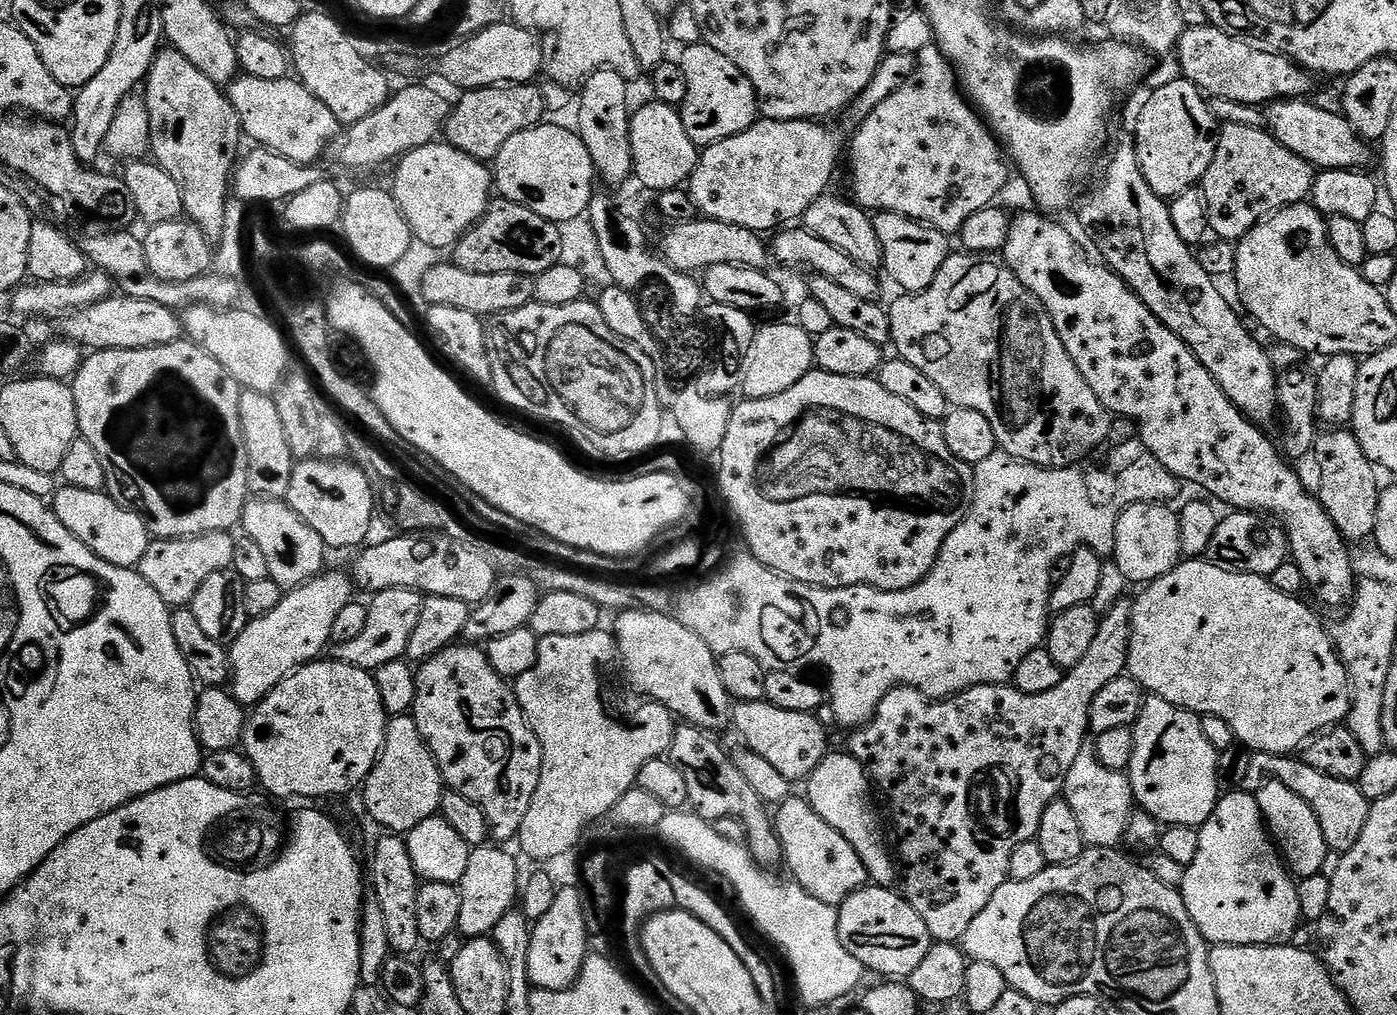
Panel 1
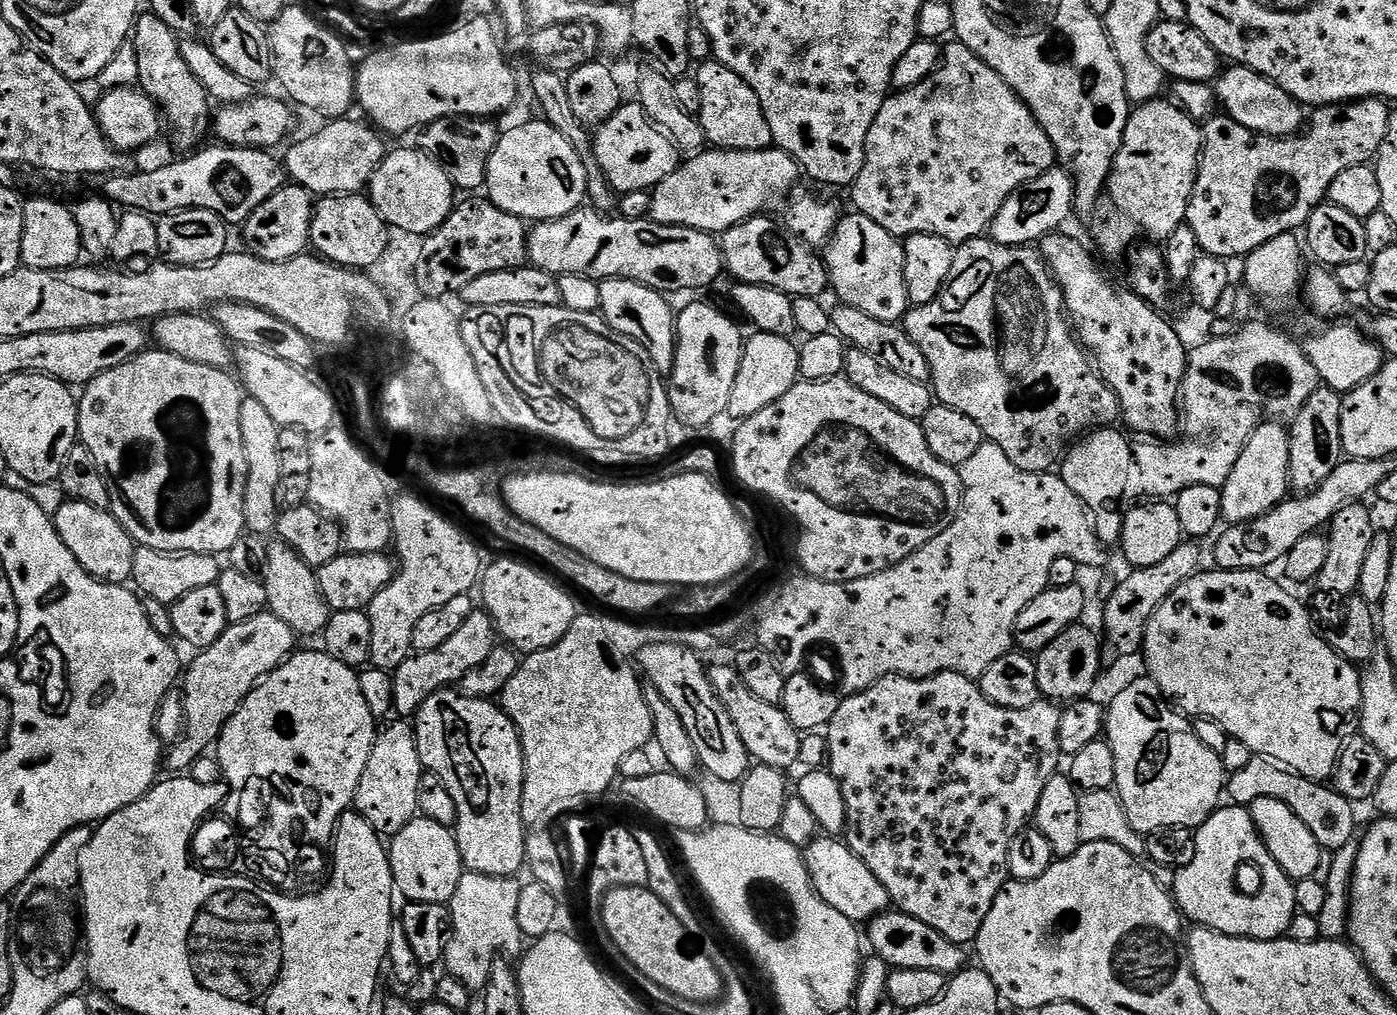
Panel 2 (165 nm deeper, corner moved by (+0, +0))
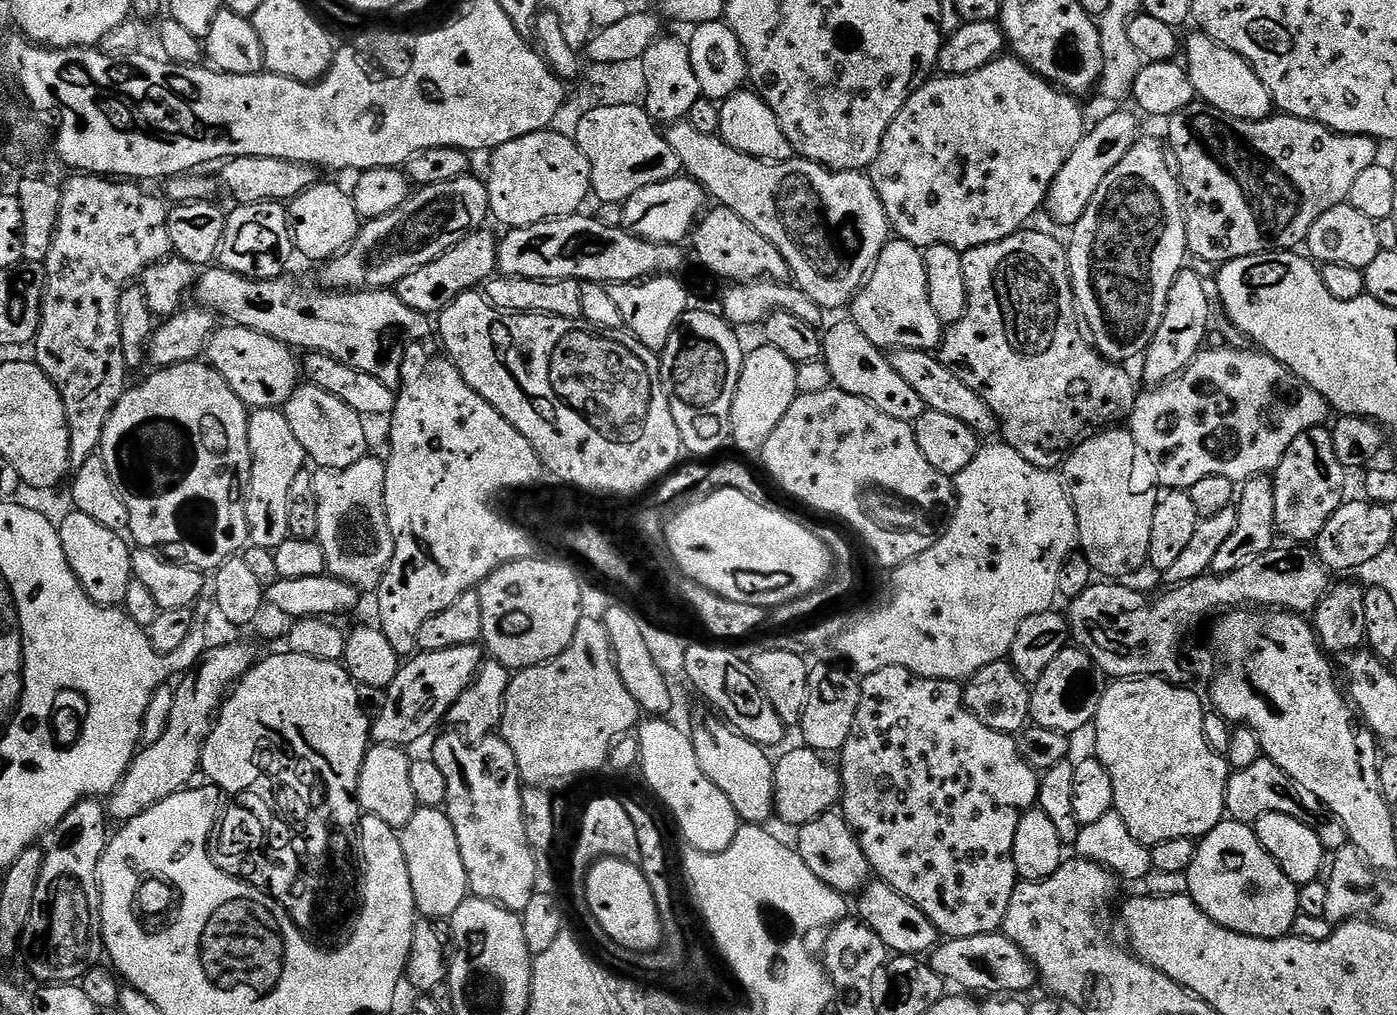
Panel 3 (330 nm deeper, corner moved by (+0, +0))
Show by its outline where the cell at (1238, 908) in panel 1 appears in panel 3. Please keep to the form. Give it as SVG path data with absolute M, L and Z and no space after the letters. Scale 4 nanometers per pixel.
M1231 818L1221 820L1218 826L1214 826L1214 830L1210 830L1206 833L1199 843L1197 843L1196 856L1192 859L1192 864L1188 867L1186 875L1188 878L1187 895L1192 897L1192 901L1197 904L1214 923L1223 928L1229 928L1231 932L1237 932L1243 936L1262 938L1263 940L1283 940L1285 936L1292 932L1296 917L1301 915L1300 907L1298 906L1298 894L1300 893L1298 885L1290 878L1286 878L1286 874L1282 874L1278 862L1274 862L1274 858L1270 858L1270 854L1266 854L1262 842L1258 842L1256 830L1252 824L1244 824L1240 820Z

